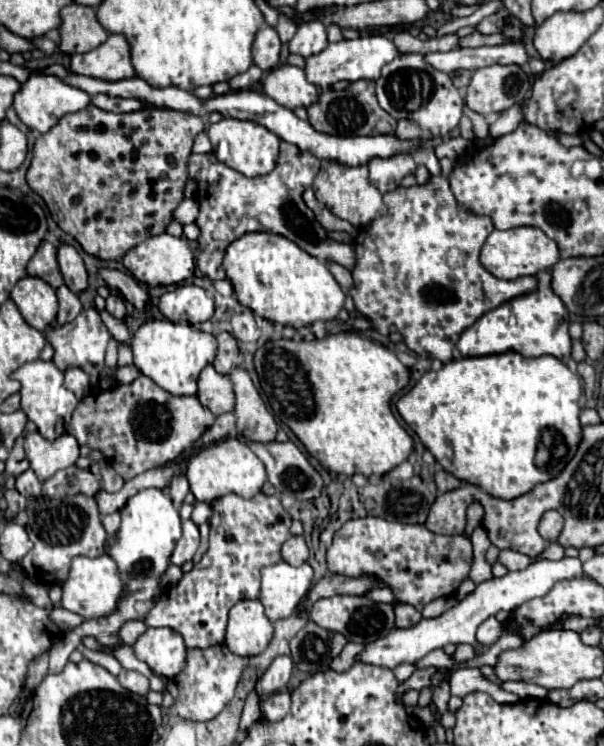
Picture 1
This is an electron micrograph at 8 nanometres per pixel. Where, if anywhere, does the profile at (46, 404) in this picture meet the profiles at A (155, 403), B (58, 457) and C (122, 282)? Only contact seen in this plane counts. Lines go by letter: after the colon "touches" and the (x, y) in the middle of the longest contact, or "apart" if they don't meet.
A: touches (72, 413)
B: touches (43, 436)
C: apart

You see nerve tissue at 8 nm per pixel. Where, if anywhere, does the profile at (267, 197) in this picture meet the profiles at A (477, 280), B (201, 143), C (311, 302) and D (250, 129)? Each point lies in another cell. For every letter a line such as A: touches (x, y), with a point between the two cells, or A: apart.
A: touches (354, 255)
B: touches (201, 153)
C: touches (269, 232)
D: touches (242, 172)

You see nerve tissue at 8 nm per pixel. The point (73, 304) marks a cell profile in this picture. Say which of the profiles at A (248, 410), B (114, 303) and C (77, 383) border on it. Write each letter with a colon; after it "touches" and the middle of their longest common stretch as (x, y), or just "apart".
A: apart
B: apart
C: apart

